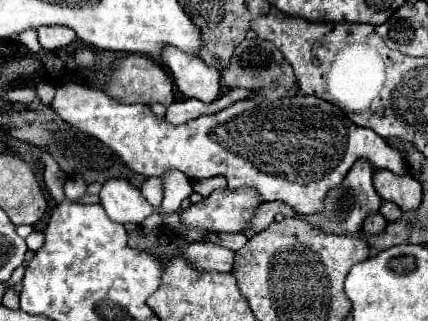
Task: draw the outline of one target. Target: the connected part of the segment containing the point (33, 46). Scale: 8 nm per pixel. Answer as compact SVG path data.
M26 30L26 32L22 32L22 34L20 34L20 42L22 42L28 50L32 50L32 52L38 52L38 50L40 50L40 42L38 42L38 38L36 38L36 30Z

